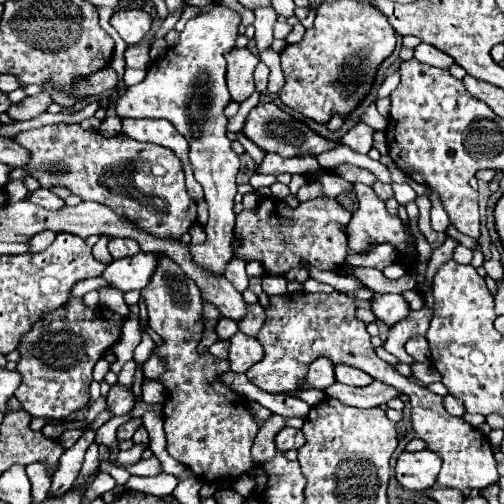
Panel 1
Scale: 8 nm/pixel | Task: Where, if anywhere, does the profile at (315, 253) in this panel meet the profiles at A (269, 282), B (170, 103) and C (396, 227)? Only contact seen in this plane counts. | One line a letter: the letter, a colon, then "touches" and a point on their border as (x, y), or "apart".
A: touches (275, 274)
B: touches (234, 224)
C: touches (346, 233)

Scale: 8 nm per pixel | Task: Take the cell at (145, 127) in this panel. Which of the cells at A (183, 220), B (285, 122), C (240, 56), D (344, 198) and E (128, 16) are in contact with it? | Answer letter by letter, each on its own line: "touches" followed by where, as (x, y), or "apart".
A: touches (158, 145)
B: apart
C: apart
D: apart
E: apart

